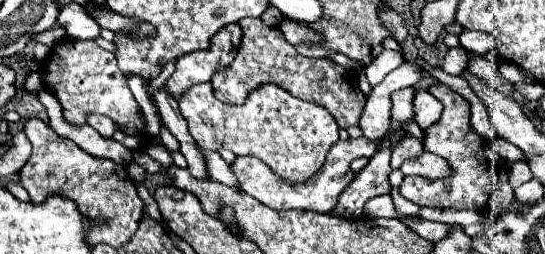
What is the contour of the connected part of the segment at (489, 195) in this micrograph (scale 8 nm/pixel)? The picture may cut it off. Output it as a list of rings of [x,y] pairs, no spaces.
[[[444,84],[430,86],[428,92],[444,104],[444,112],[440,122],[434,128],[426,130],[424,148],[430,152],[438,152],[442,158],[446,158],[454,174],[446,180],[426,180],[418,176],[404,178],[404,182],[400,184],[400,194],[410,202],[428,208],[492,208],[494,212],[502,212],[504,208],[512,208],[514,212],[526,210],[526,206],[514,206],[514,192],[508,182],[508,164],[500,158],[500,154],[492,148],[488,140],[484,140],[472,130],[468,100],[464,100],[460,94],[452,92]]]

